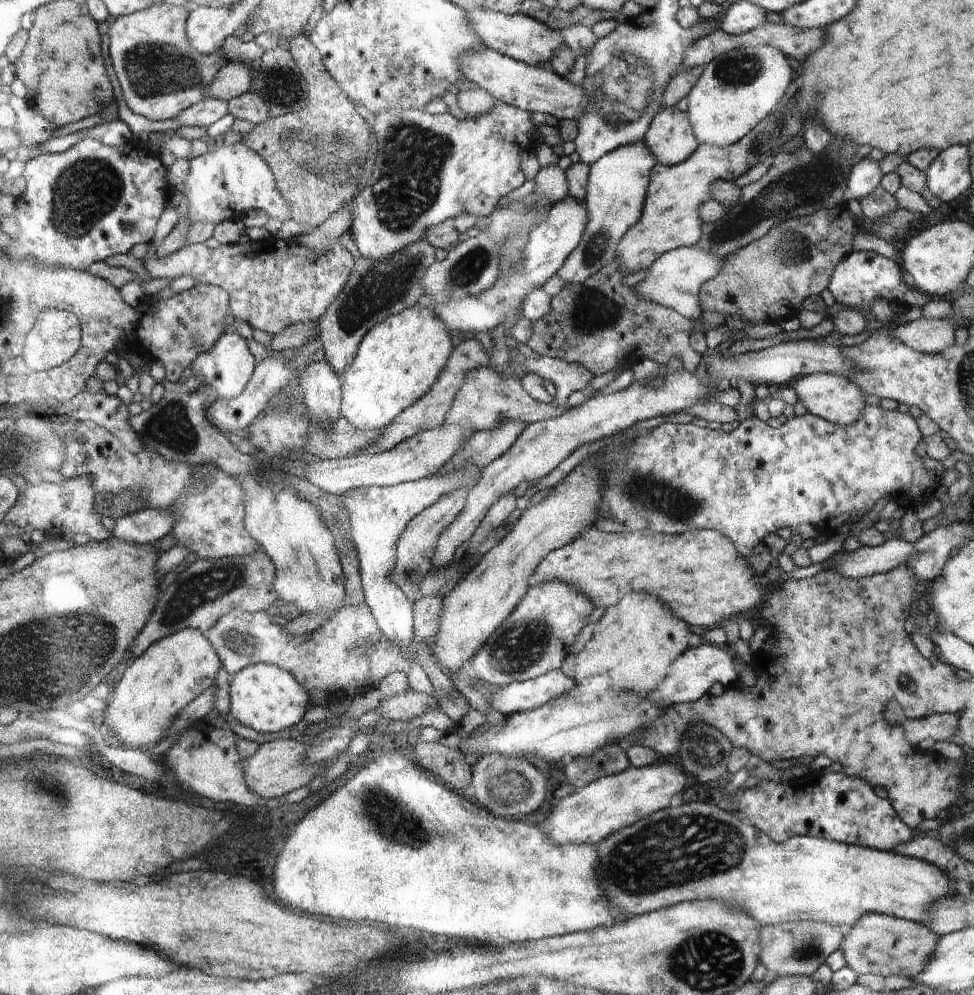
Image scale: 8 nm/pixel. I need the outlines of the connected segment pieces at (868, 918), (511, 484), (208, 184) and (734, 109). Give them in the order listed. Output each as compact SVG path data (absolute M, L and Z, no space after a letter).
M867 914L856 926L845 930L842 952L847 966L856 974L914 978L927 969L940 935L923 923L881 914Z
M682 368L670 374L668 372L662 374L656 386L646 382L632 382L628 388L618 392L606 395L598 392L588 395L582 406L570 407L562 416L526 425L522 434L518 435L514 444L502 456L481 469L480 480L468 492L467 506L439 538L435 556L437 568L448 568L453 564L454 552L458 546L473 536L488 510L500 498L515 491L522 482L538 483L581 445L616 435L637 423L638 420L655 416L665 417L674 412L682 412L693 404L712 401L714 395L725 384L716 374L709 374L706 380L706 383L702 383L697 374L690 374L688 370Z
M243 142L232 144L232 146L218 145L214 152L199 155L189 161L189 173L179 187L184 192L189 204L189 214L192 222L214 222L220 224L234 216L242 216L248 210L263 210L269 218L277 218L280 222L291 220L290 206L283 194L279 191L275 176L267 161L251 147L244 146Z
M760 44L730 50L705 64L704 72L686 100L688 119L699 144L727 147L746 137L763 118L771 114L794 78L794 60L779 47Z

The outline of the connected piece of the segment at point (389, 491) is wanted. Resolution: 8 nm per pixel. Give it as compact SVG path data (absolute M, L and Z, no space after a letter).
M474 466L452 468L444 474L422 478L417 481L406 481L385 487L360 486L344 492L339 498L348 517L350 538L357 552L361 572L361 585L366 606L371 608L383 634L393 645L410 644L414 640L414 616L412 604L402 594L402 590L388 578L394 562L396 562L396 542L407 529L412 518L422 513L428 506L438 502L440 498L468 489L472 478L476 477Z

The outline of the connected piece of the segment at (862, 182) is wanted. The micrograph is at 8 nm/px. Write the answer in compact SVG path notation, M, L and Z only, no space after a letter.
M864 158L852 168L851 177L848 179L846 198L862 200L880 184L883 172L878 166L878 161L871 158Z

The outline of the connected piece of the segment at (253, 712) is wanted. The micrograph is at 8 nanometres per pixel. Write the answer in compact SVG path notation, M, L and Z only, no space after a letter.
M259 662L248 665L234 677L231 686L232 715L256 732L272 734L290 728L304 718L312 698L303 683L287 670Z

